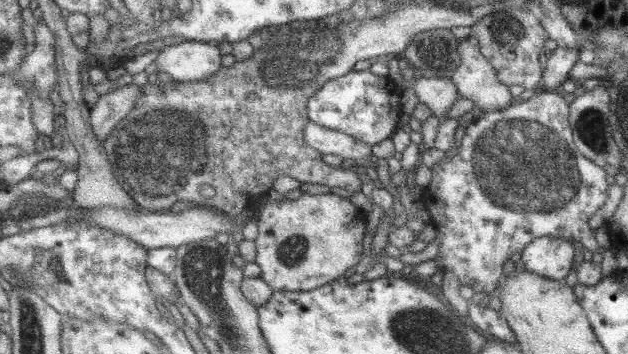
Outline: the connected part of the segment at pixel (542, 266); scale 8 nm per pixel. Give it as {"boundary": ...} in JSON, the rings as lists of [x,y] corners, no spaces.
{"boundary":[[[560,237],[533,238],[520,252],[526,271],[554,281],[563,280],[573,266],[574,248],[570,241]]]}

